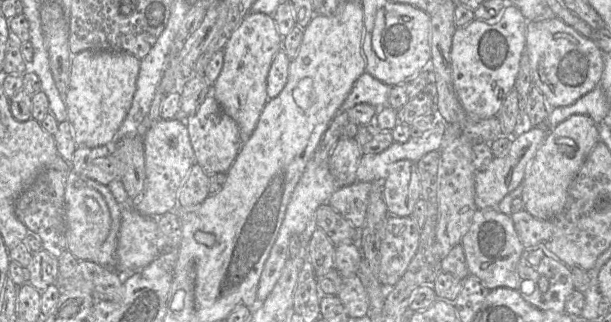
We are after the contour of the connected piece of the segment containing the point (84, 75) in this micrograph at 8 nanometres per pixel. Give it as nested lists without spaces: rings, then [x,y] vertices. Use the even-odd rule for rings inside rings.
[[[85,50],[72,57],[65,104],[77,147],[111,145],[132,104],[140,59],[123,51]]]

